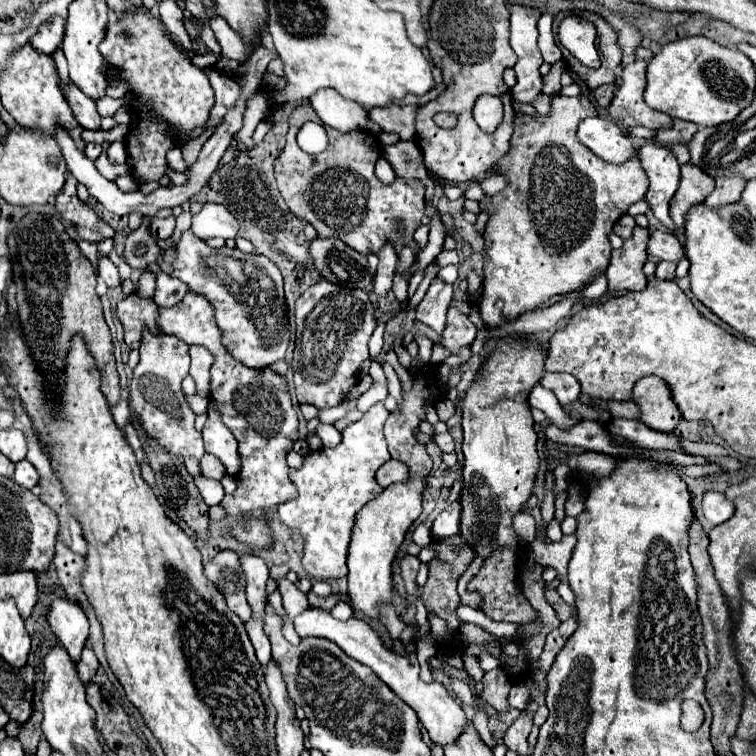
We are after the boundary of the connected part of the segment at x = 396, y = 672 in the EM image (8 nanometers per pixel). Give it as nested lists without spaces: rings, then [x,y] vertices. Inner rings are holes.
[[[309,608],[303,614],[299,614],[295,618],[295,630],[301,638],[305,636],[317,636],[317,638],[327,638],[331,642],[335,642],[343,652],[347,652],[351,658],[355,658],[357,662],[369,666],[403,702],[407,702],[419,716],[419,720],[423,722],[423,726],[427,728],[431,740],[439,746],[445,744],[453,744],[457,742],[457,738],[461,736],[461,732],[465,730],[465,724],[469,724],[463,708],[455,702],[455,698],[451,698],[451,694],[447,692],[447,688],[439,682],[421,682],[419,680],[419,662],[415,656],[399,656],[399,654],[391,654],[379,640],[377,632],[363,620],[335,620],[329,612],[321,610],[321,608]]]

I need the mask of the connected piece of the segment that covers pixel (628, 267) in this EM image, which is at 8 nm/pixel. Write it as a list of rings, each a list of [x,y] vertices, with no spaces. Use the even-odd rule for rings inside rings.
[[[635,226],[633,238],[629,238],[619,250],[613,250],[611,264],[607,268],[607,280],[611,292],[643,290],[647,286],[643,266],[647,260],[649,228]]]

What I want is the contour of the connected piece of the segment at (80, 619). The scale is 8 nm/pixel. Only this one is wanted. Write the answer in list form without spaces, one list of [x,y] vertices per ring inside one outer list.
[[[57,598],[51,604],[47,620],[49,620],[51,632],[55,634],[59,644],[69,652],[71,660],[77,662],[81,658],[81,650],[83,650],[83,646],[87,642],[87,634],[89,634],[89,622],[87,622],[87,616],[83,614],[83,610],[79,608],[79,604]]]

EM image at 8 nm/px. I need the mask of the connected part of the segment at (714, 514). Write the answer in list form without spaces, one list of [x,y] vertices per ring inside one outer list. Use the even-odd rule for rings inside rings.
[[[707,492],[703,496],[703,502],[701,502],[701,508],[703,508],[703,516],[713,524],[721,524],[725,520],[729,520],[735,512],[735,506],[731,500],[727,500],[725,494],[721,492]]]

